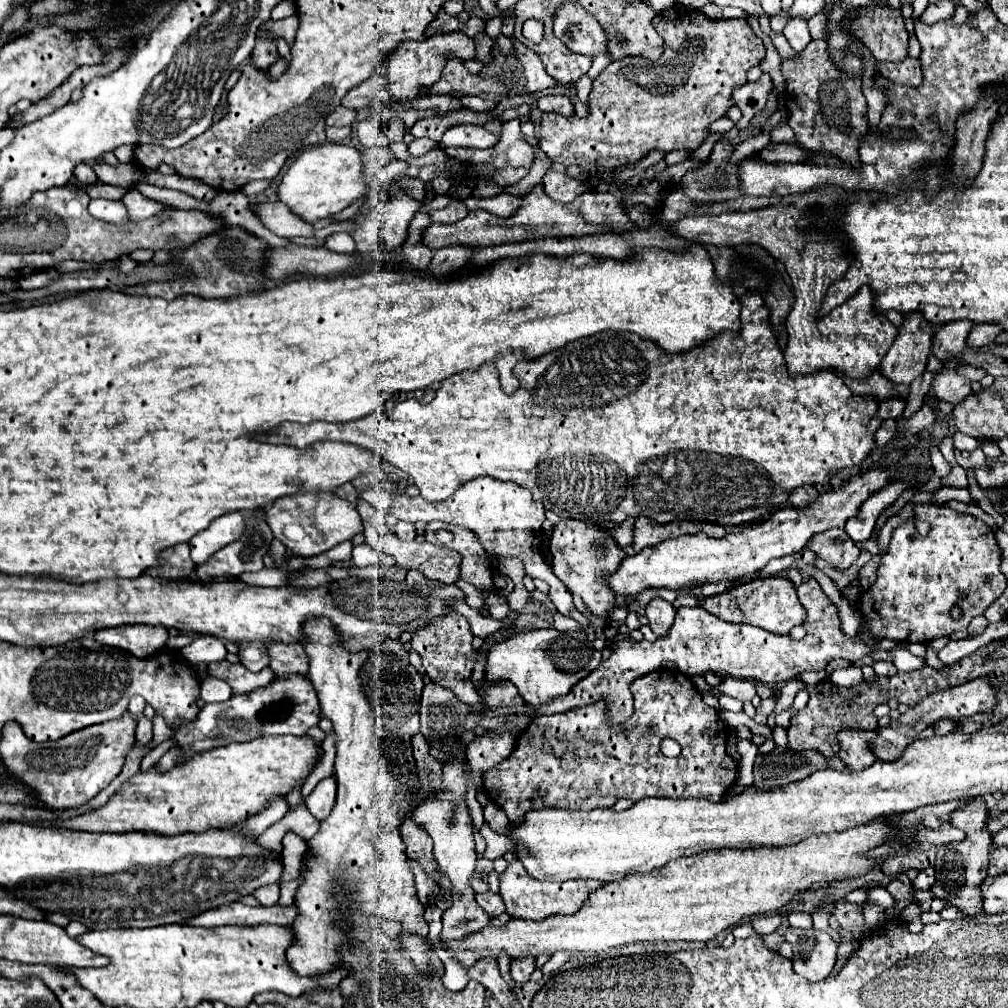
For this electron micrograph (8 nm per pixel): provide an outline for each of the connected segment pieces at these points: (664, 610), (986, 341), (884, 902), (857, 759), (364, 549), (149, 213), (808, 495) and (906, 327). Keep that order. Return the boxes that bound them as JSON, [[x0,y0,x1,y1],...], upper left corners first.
[[645,597,675,635],[967,325,1003,349],[863,887,897,909],[839,731,877,771],[332,543,395,568],[121,189,163,223],[789,487,819,505],[879,317,935,385]]

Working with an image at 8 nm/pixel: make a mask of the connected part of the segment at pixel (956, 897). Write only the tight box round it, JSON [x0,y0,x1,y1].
[931,797,991,915]

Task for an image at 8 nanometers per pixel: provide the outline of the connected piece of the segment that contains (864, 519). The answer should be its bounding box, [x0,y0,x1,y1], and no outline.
[845,483,911,543]

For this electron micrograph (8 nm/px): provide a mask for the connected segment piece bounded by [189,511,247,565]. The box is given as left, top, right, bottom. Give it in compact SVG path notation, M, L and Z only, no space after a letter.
M241 511L215 519L205 531L197 533L189 541L191 559L197 565L205 563L215 551L223 549L227 543L235 543L235 539L239 539L243 535L243 531L247 531L247 523L245 523L245 515Z

